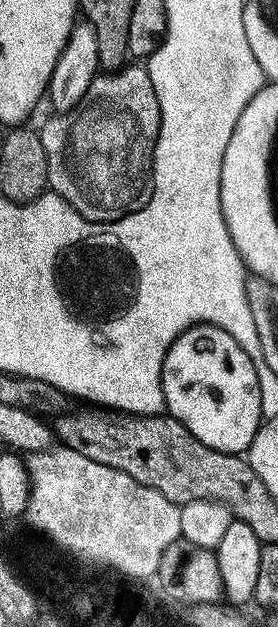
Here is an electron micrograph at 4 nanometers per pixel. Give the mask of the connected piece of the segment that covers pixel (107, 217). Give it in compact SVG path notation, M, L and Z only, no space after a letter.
M127 64L120 70L113 72L100 72L92 80L92 88L88 88L85 100L67 114L55 113L54 118L50 118L40 129L40 137L44 144L44 156L48 164L48 176L46 181L49 189L53 193L60 195L69 206L76 208L80 216L84 216L90 222L115 222L126 214L133 214L135 210L144 208L154 191L154 149L158 143L158 133L160 132L160 100L156 100L156 88L152 88L150 74L146 71L145 65Z

